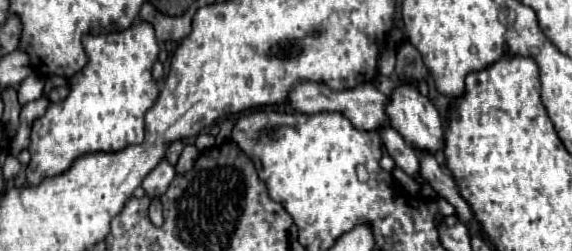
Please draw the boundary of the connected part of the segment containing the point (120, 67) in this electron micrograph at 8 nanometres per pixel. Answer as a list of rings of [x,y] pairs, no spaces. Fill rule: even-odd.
[[[134,22],[130,28],[122,32],[98,34],[98,36],[86,34],[82,44],[88,56],[88,64],[80,72],[76,72],[76,76],[68,78],[68,90],[70,90],[68,96],[58,104],[50,104],[46,114],[34,122],[30,146],[28,146],[32,158],[26,170],[28,184],[32,186],[40,184],[46,176],[56,176],[66,172],[70,164],[86,152],[98,152],[98,150],[116,152],[130,144],[140,144],[144,140],[144,114],[158,98],[158,86],[156,80],[152,78],[152,66],[160,54],[160,48],[152,24]]]

